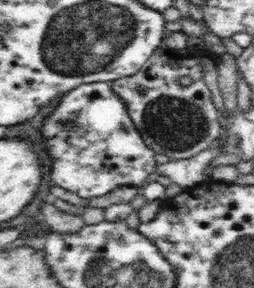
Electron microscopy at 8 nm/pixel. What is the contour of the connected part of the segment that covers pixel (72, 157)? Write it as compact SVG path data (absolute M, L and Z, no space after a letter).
M110 82L84 84L70 90L70 93L65 93L61 98L56 110L44 119L40 132L44 153L48 154L52 161L50 178L55 184L83 199L104 196L119 186L137 187L146 184L146 180L155 172L157 166L154 150L144 143L142 135L130 118L126 104L120 96L112 92Z

